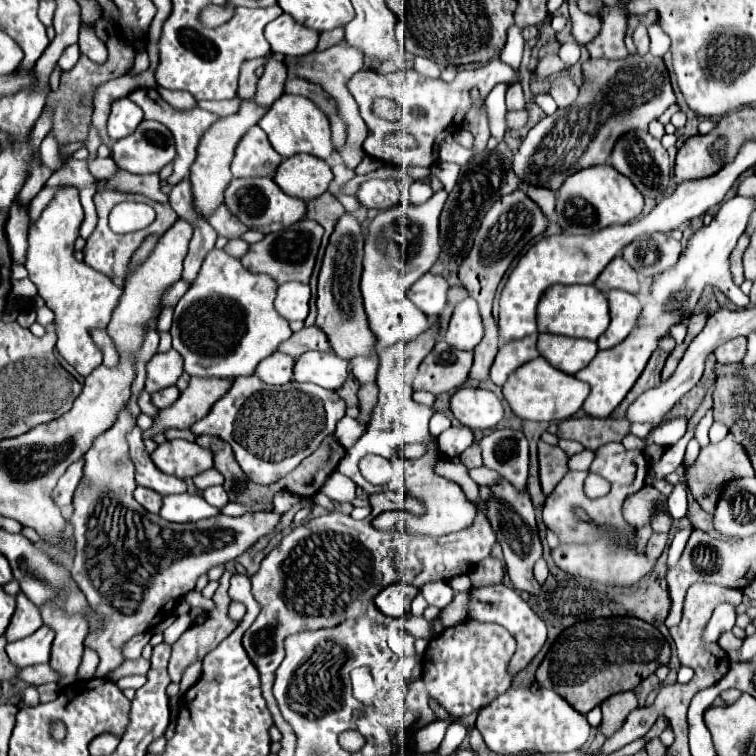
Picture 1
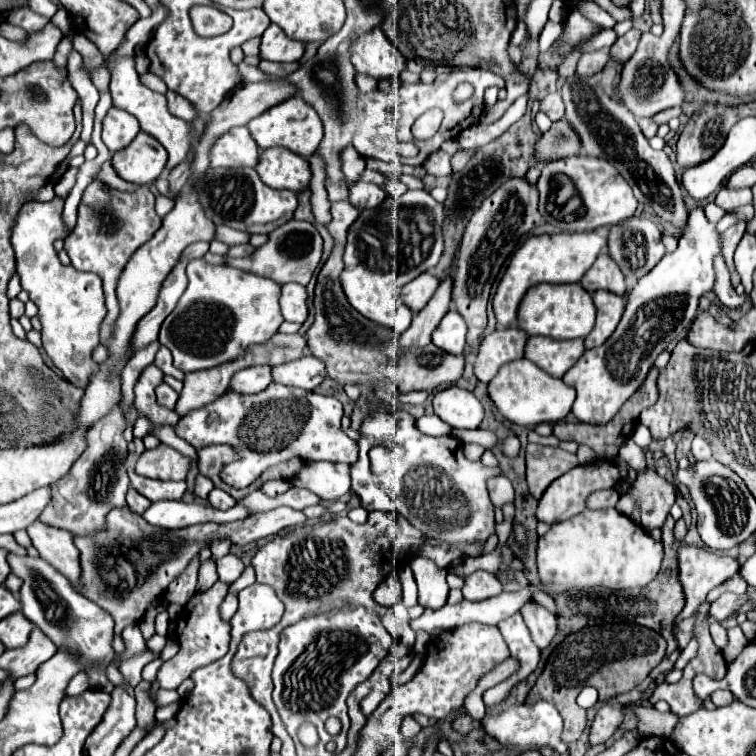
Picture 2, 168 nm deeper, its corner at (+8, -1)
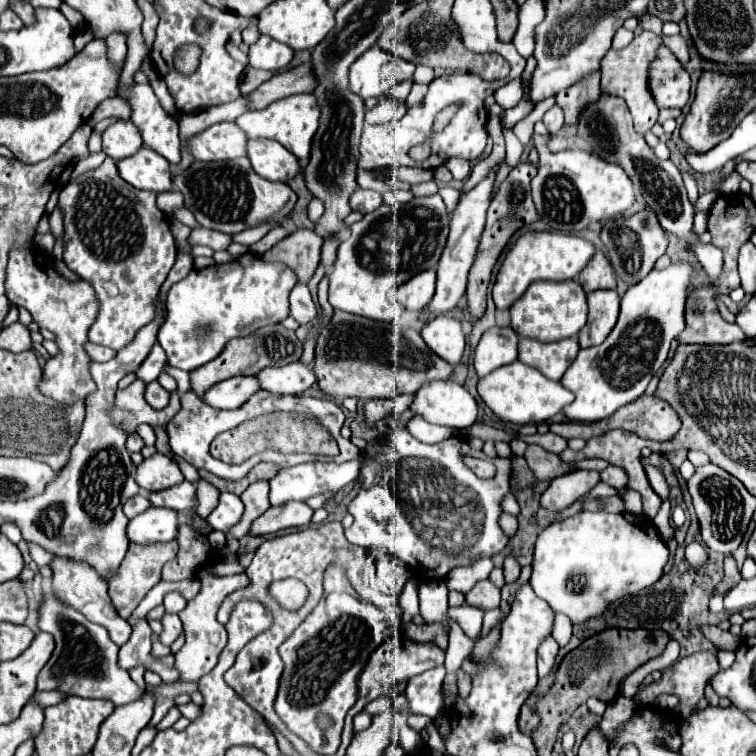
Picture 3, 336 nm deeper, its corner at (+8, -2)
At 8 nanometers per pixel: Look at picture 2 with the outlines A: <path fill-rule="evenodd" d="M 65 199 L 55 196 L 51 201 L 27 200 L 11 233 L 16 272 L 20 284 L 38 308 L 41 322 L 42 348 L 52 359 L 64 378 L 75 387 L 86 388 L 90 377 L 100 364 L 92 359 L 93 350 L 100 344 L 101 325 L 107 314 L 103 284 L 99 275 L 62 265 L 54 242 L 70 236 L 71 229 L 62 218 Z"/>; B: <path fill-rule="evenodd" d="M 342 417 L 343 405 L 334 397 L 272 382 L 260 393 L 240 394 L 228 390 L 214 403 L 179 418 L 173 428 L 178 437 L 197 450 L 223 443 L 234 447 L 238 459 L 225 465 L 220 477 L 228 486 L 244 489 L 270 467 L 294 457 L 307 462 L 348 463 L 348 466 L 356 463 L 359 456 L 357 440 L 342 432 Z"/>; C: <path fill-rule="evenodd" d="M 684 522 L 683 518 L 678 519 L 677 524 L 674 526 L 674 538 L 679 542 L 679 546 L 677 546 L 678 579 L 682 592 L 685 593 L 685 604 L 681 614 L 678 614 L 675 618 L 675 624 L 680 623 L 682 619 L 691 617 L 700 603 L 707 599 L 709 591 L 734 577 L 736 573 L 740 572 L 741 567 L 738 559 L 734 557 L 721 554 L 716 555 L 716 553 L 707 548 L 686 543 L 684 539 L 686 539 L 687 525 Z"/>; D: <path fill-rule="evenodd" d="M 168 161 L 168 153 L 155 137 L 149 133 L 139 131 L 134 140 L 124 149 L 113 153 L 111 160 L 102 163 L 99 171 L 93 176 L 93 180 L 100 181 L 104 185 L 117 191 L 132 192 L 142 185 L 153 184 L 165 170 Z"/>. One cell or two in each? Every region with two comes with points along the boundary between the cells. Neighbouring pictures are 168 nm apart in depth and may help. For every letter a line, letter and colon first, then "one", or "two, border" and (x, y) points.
A: one
B: one
C: one
D: two, border (111, 160), (111, 166), (120, 177), (139, 185)

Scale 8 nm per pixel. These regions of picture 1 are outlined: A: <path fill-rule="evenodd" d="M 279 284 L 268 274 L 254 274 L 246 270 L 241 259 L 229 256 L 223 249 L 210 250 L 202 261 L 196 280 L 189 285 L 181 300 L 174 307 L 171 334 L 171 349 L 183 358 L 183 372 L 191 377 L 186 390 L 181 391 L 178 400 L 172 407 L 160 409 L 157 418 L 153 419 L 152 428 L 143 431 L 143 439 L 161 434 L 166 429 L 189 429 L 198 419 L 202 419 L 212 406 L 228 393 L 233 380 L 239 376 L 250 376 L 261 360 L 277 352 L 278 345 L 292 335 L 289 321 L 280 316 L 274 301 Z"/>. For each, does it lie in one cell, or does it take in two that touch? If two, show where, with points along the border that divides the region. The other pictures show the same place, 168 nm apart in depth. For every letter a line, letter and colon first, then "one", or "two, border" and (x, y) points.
A: two, border (191, 377), (199, 375), (203, 377), (229, 378), (232, 380)

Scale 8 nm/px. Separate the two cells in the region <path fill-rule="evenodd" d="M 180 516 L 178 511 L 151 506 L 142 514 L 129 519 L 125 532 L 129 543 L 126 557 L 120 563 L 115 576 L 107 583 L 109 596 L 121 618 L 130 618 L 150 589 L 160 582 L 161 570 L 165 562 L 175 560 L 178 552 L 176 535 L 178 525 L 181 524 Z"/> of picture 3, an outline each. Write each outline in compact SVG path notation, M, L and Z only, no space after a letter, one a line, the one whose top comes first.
M151 506L129 519L125 532L127 541L141 546L171 542L178 534L180 516L178 511Z
M177 540L171 542L156 543L141 546L134 543L129 543L129 548L126 557L114 577L110 578L107 583L109 589L109 596L116 611L121 618L128 619L138 607L138 604L146 597L153 586L158 585L161 579L161 570L165 566L165 562L175 560L176 553L178 552Z

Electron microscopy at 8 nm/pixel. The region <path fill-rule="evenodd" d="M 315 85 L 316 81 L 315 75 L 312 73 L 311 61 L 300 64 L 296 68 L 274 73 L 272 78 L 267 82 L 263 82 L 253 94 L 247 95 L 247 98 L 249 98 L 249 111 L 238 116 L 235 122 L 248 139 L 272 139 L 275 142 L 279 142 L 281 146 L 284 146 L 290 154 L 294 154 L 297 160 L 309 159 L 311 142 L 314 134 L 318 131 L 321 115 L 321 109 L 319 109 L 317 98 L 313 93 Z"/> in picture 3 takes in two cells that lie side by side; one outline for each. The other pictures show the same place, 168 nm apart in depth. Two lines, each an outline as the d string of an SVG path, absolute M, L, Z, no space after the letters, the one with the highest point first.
M311 61L296 68L274 73L272 78L263 82L249 98L249 111L263 110L272 102L295 94L311 93L315 90L315 75L312 73Z
M313 92L281 98L263 110L251 110L238 116L235 122L248 139L272 139L284 146L297 160L309 159L311 142L318 131L321 109Z

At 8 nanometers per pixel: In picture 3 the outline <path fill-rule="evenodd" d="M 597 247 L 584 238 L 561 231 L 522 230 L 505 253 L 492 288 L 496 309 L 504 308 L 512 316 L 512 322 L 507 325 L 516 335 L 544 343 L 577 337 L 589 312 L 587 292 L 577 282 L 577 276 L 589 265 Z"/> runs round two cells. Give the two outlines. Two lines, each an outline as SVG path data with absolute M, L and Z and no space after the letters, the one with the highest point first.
M522 230L521 235L514 240L512 246L498 269L492 296L498 311L509 310L513 303L526 293L532 282L545 281L570 281L577 279L578 274L589 265L589 260L594 257L598 246L590 244L584 238L568 236L561 231L537 231Z
M577 279L570 281L545 281L532 282L526 293L513 303L507 310L512 316L508 326L516 331L521 338L531 338L544 343L558 342L566 338L577 337L580 329L587 322L589 308L587 306L587 292Z

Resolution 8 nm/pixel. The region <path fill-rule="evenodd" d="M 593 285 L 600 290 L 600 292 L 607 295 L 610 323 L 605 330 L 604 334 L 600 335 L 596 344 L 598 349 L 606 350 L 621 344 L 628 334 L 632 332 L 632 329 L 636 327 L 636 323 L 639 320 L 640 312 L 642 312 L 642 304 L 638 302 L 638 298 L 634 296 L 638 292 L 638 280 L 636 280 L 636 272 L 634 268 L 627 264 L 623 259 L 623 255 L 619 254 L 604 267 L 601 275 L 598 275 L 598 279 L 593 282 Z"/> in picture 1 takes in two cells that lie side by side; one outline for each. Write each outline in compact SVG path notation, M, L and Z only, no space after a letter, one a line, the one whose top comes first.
M621 254L614 257L604 267L601 275L598 275L598 279L593 282L593 285L605 295L612 289L624 290L629 294L636 294L638 292L636 272L634 272L634 268L627 264Z
M612 289L608 291L607 300L611 320L607 330L596 341L600 350L621 344L636 327L640 312L643 310L638 298L624 290Z

